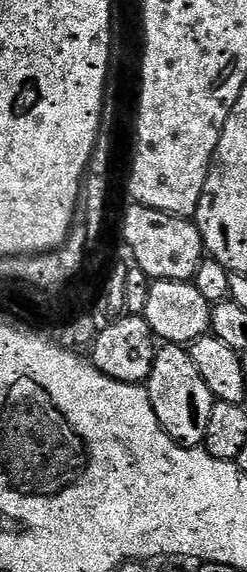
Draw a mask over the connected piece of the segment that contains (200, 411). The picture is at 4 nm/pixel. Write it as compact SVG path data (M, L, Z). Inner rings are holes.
M175 343L158 346L147 386L151 397L151 409L155 409L159 425L163 425L166 433L179 446L200 448L207 437L207 424L215 400L211 389L207 389L207 381L199 377L199 369L195 361L191 361L188 350Z

